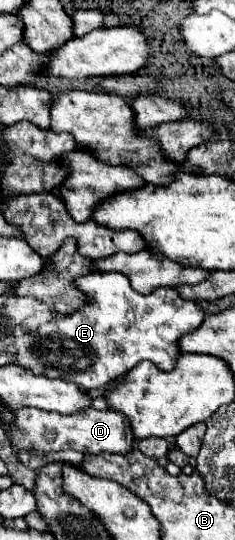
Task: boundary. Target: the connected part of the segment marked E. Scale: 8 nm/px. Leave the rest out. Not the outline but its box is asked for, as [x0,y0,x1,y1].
[16,273,206,389]

